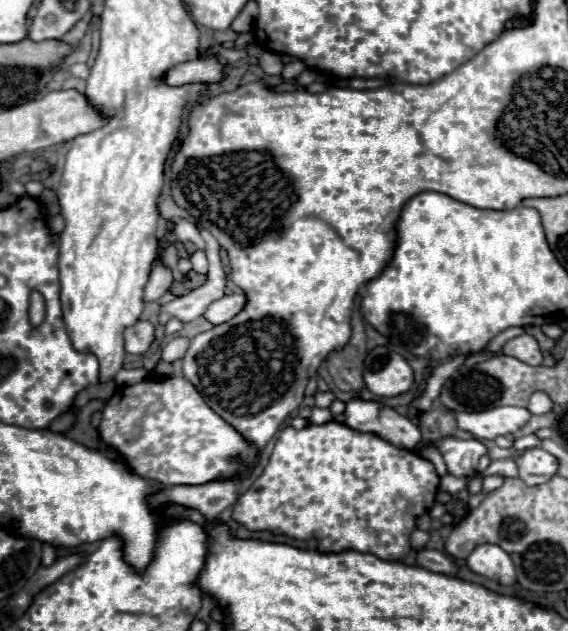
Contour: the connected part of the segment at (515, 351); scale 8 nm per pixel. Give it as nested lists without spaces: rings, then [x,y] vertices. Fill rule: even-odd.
[[[526,333],[508,341],[502,347],[502,353],[508,357],[516,357],[518,361],[522,361],[526,365],[540,365],[542,363],[542,351],[540,351],[536,339]]]

